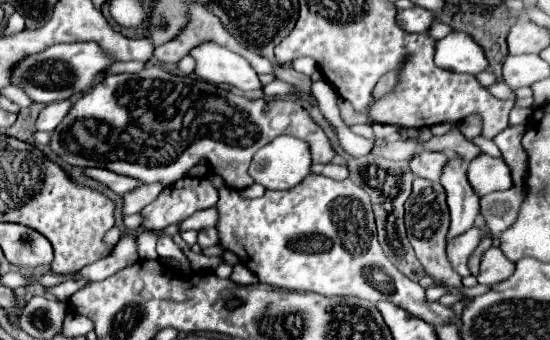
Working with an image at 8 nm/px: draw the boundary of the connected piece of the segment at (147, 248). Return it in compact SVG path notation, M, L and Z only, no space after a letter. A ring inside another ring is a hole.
M145 231L145 235L138 238L138 252L143 260L157 260L155 246L159 237L155 232ZM145 254L145 255L144 255Z

